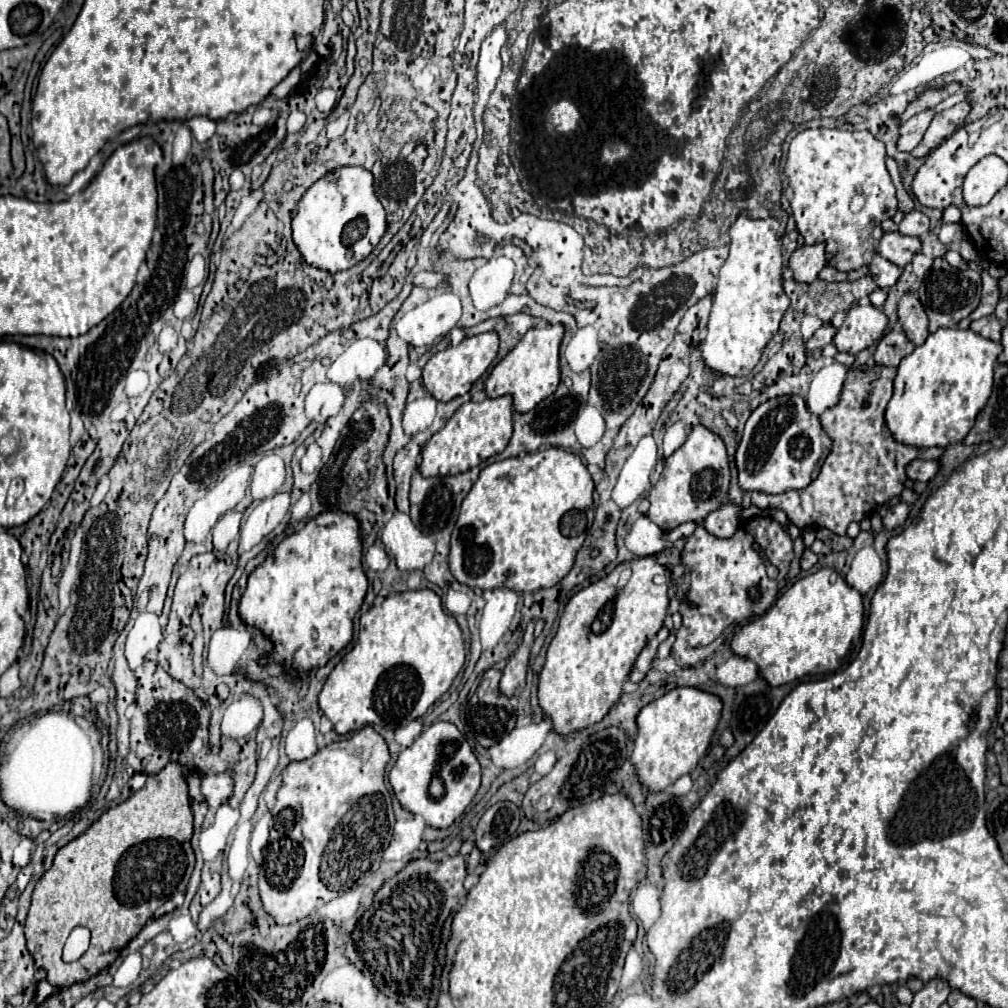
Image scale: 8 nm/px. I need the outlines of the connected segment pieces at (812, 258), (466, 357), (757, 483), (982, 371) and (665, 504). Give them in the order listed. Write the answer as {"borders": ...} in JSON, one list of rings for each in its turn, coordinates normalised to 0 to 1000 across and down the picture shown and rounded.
{"borders":[[[[818,242],[795,244],[785,252],[785,258],[783,258],[787,276],[789,276],[789,280],[795,280],[795,282],[805,282],[818,262],[820,262]]],[[[481,329],[481,331],[475,331],[475,333],[461,335],[453,343],[443,343],[439,349],[430,351],[420,365],[422,387],[438,399],[445,399],[451,393],[463,391],[467,387],[467,383],[485,367],[485,363],[493,355],[493,349],[495,349],[493,329]]],[[[773,393],[751,403],[741,421],[731,444],[733,480],[737,486],[751,486],[761,490],[773,490],[779,486],[793,486],[803,482],[813,470],[813,462],[818,458],[826,442],[826,437],[816,427],[813,415],[803,409],[795,393]]],[[[934,325],[922,331],[890,365],[888,389],[878,411],[886,435],[908,444],[951,440],[983,393],[991,349],[991,339],[979,337],[965,327]]],[[[693,421],[686,427],[680,440],[664,454],[660,454],[656,474],[644,488],[646,504],[642,508],[642,514],[660,528],[680,518],[689,518],[695,522],[707,506],[721,498],[723,476],[725,468],[719,438],[709,429]]]]}

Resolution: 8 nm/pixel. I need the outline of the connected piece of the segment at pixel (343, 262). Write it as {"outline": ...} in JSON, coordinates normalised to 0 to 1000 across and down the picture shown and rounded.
{"outline":[[[342,165],[322,173],[301,192],[291,216],[291,240],[307,264],[332,272],[362,258],[382,226],[382,208],[372,194],[370,175],[358,165]]]}

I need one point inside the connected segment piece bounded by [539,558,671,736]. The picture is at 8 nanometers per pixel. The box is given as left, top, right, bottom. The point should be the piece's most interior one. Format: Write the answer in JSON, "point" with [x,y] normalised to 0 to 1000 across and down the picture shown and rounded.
{"point":[596,627]}

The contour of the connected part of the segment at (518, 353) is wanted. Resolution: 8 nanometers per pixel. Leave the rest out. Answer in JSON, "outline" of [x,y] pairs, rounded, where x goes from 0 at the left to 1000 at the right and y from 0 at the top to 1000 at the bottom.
{"outline":[[[543,321],[541,325],[525,327],[517,339],[487,367],[481,389],[485,395],[495,395],[499,391],[509,393],[509,405],[513,409],[529,407],[537,397],[547,393],[555,383],[555,343],[559,337],[561,325],[557,321]]]}

